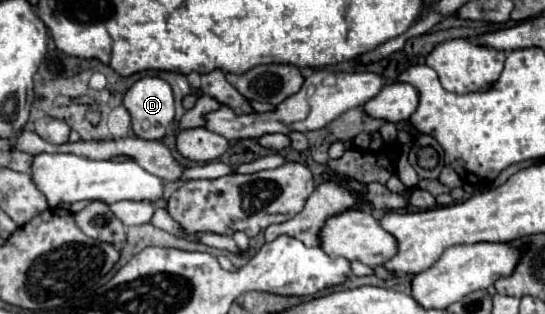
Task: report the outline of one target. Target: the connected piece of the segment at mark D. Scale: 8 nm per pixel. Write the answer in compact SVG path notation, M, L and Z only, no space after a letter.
M143 77L125 93L123 105L131 113L131 127L141 139L161 139L175 117L171 85L159 77Z

